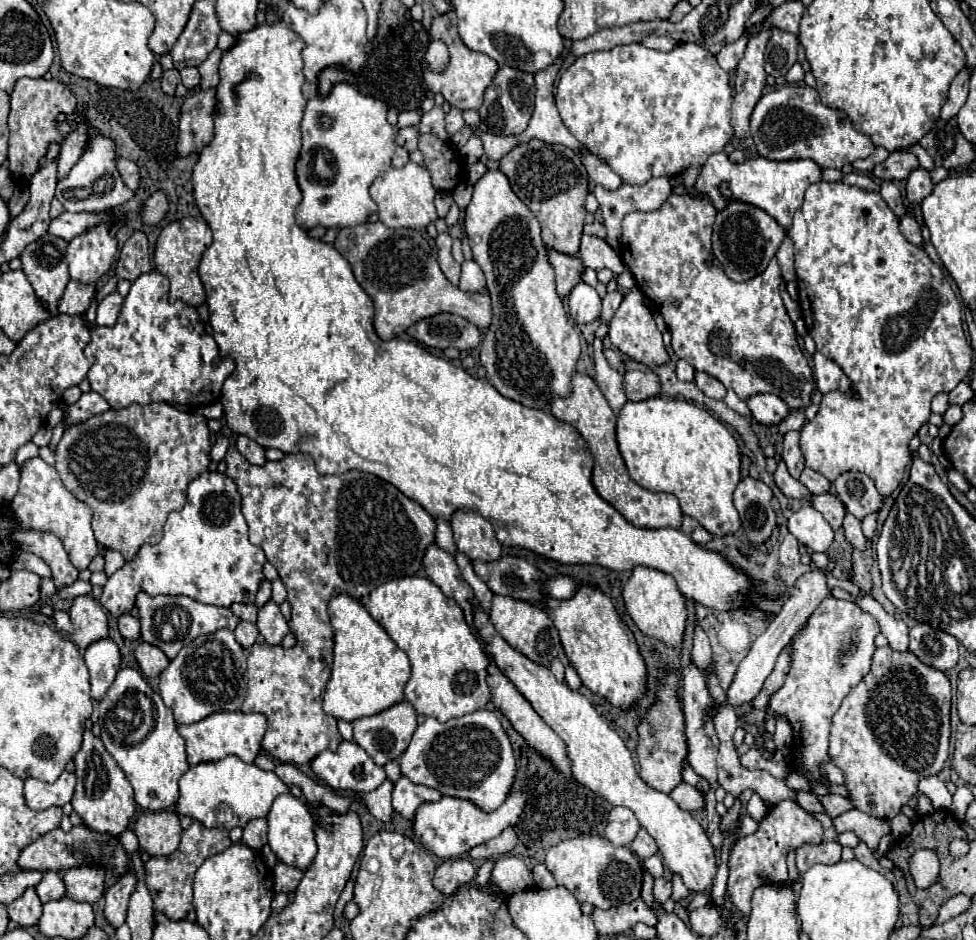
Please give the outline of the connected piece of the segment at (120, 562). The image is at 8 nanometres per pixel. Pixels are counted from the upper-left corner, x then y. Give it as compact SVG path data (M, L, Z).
M107 551L105 553L105 573L113 575L117 569L121 569L125 565L125 559L119 551Z

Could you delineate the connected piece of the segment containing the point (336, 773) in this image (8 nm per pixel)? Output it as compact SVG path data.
M343 741L335 753L321 751L309 765L311 765L311 771L321 781L325 781L331 789L353 789L353 791L367 793L377 789L387 779L383 767L377 767L373 759L369 759L369 755L361 747L357 747L357 743L349 743L349 741Z

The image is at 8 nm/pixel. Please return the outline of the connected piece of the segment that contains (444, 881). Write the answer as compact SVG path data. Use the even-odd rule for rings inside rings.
M449 859L443 865L437 867L435 877L433 877L433 885L445 895L449 897L461 883L469 883L475 877L475 867L471 861L467 859Z

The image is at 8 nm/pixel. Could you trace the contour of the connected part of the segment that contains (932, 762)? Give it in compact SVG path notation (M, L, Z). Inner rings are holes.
M879 647L873 653L871 669L863 681L843 699L843 705L833 715L829 735L831 763L843 771L849 801L855 809L869 813L877 819L893 819L901 813L903 805L917 793L921 777L937 775L947 761L949 749L949 707L951 683L943 671L925 667L911 651L897 653L891 647Z

